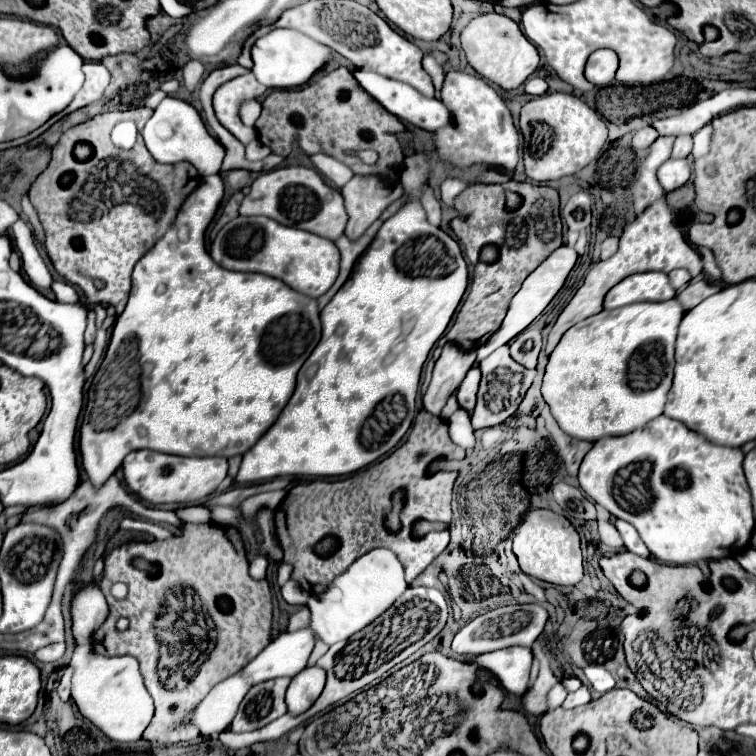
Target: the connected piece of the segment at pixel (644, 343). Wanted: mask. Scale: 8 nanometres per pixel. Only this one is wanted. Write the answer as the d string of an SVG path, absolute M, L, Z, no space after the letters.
M672 298L666 302L628 304L610 312L602 310L572 326L550 354L542 384L542 396L558 426L572 438L596 442L604 436L630 434L660 414L666 416L668 390L674 378L674 344L682 316L682 306Z

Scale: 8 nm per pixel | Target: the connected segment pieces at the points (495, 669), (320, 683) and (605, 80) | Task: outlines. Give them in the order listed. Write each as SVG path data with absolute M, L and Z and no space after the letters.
M512 646L488 654L480 654L474 658L474 664L492 672L500 686L516 696L522 696L528 690L530 666L532 666L532 650L522 646Z
M318 666L312 668L304 668L300 670L286 692L286 704L288 704L288 712L290 714L302 714L306 712L314 700L320 696L320 692L324 690L324 682L326 682L326 672Z
M596 50L586 62L586 78L596 86L608 86L618 70L618 54L614 50Z

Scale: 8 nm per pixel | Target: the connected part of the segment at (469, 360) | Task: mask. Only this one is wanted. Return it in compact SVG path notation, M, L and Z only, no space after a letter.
M446 342L440 358L436 360L432 382L424 394L424 408L440 416L446 400L458 390L466 372L476 362L476 350L462 350L458 344Z

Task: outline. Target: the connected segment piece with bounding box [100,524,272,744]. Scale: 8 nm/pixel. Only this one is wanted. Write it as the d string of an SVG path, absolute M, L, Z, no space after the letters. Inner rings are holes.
M186 524L182 536L120 546L106 558L100 588L110 606L110 616L104 624L116 626L120 620L118 600L112 598L110 586L124 582L128 586L126 618L130 620L128 628L122 630L126 654L140 662L142 674L158 674L164 688L182 690L184 694L188 686L188 714L182 694L178 694L178 710L154 710L154 718L144 732L144 738L150 742L176 744L196 738L200 730L190 724L190 714L196 704L218 682L242 670L270 642L270 588L266 580L250 578L242 544L236 530L216 524ZM134 558L148 560L156 570L134 568L130 564ZM190 588L198 594L202 606L190 606Z

